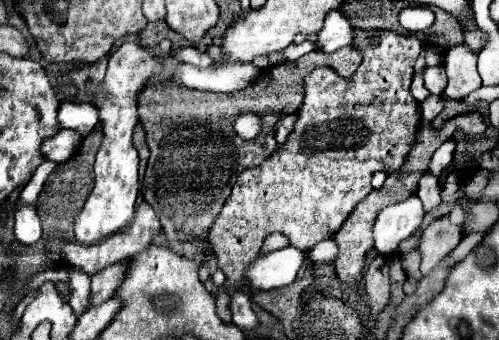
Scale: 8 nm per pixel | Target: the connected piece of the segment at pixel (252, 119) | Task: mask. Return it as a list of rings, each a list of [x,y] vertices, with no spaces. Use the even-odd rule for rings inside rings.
[[[242,112],[238,116],[234,128],[236,128],[238,136],[242,136],[244,140],[252,140],[260,132],[260,118],[254,112]]]

